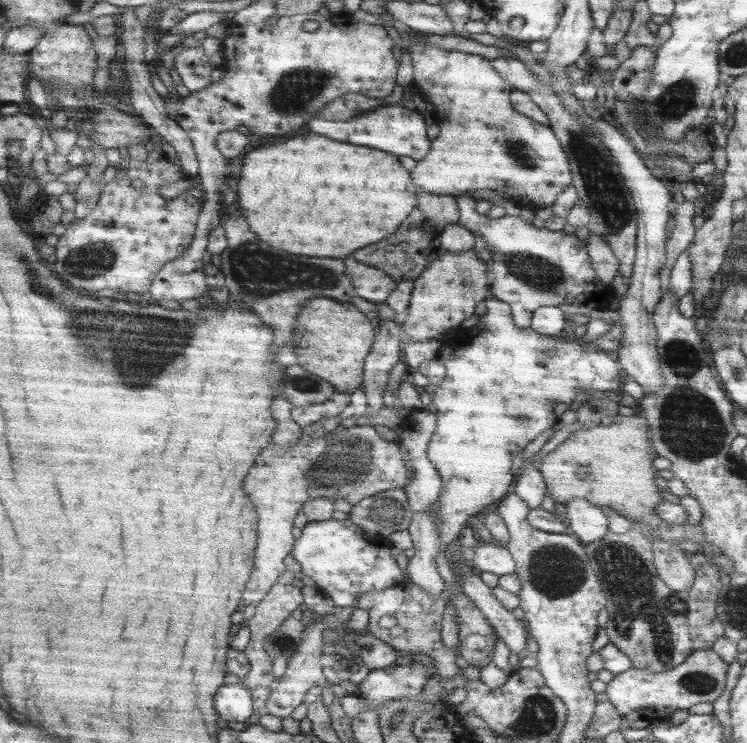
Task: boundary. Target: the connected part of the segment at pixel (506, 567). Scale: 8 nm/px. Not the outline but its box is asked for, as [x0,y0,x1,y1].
[471,544,517,578]

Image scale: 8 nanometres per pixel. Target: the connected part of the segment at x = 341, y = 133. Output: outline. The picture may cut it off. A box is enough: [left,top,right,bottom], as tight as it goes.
[307,104,433,162]

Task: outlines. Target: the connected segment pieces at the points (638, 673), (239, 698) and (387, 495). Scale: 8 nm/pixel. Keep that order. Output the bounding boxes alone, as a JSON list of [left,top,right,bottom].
[[605,650,729,722],[215,684,255,726],[351,490,413,538]]

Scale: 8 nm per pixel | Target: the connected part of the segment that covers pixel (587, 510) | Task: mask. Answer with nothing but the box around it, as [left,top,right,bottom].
[567,500,609,544]

